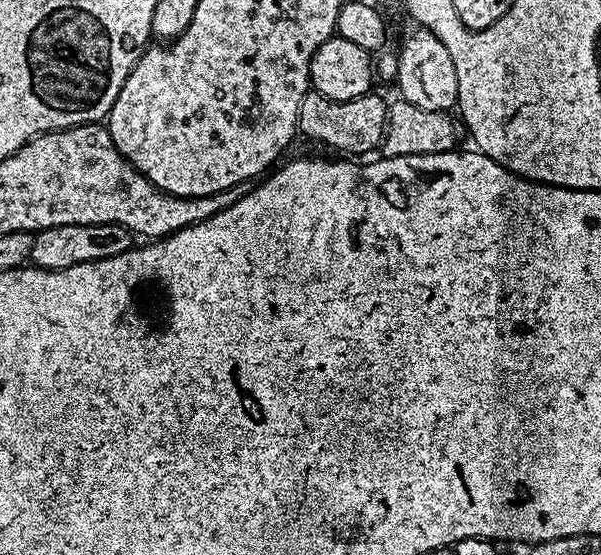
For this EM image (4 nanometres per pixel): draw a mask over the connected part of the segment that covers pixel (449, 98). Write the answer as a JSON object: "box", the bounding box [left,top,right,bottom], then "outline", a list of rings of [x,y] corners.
{"box":[394,27,458,112],"outline":[[[417,27],[404,40],[398,49],[397,74],[394,84],[400,87],[399,99],[424,110],[448,112],[457,107],[458,74],[454,74],[454,58],[450,58],[450,50],[434,38],[429,28]]]}

